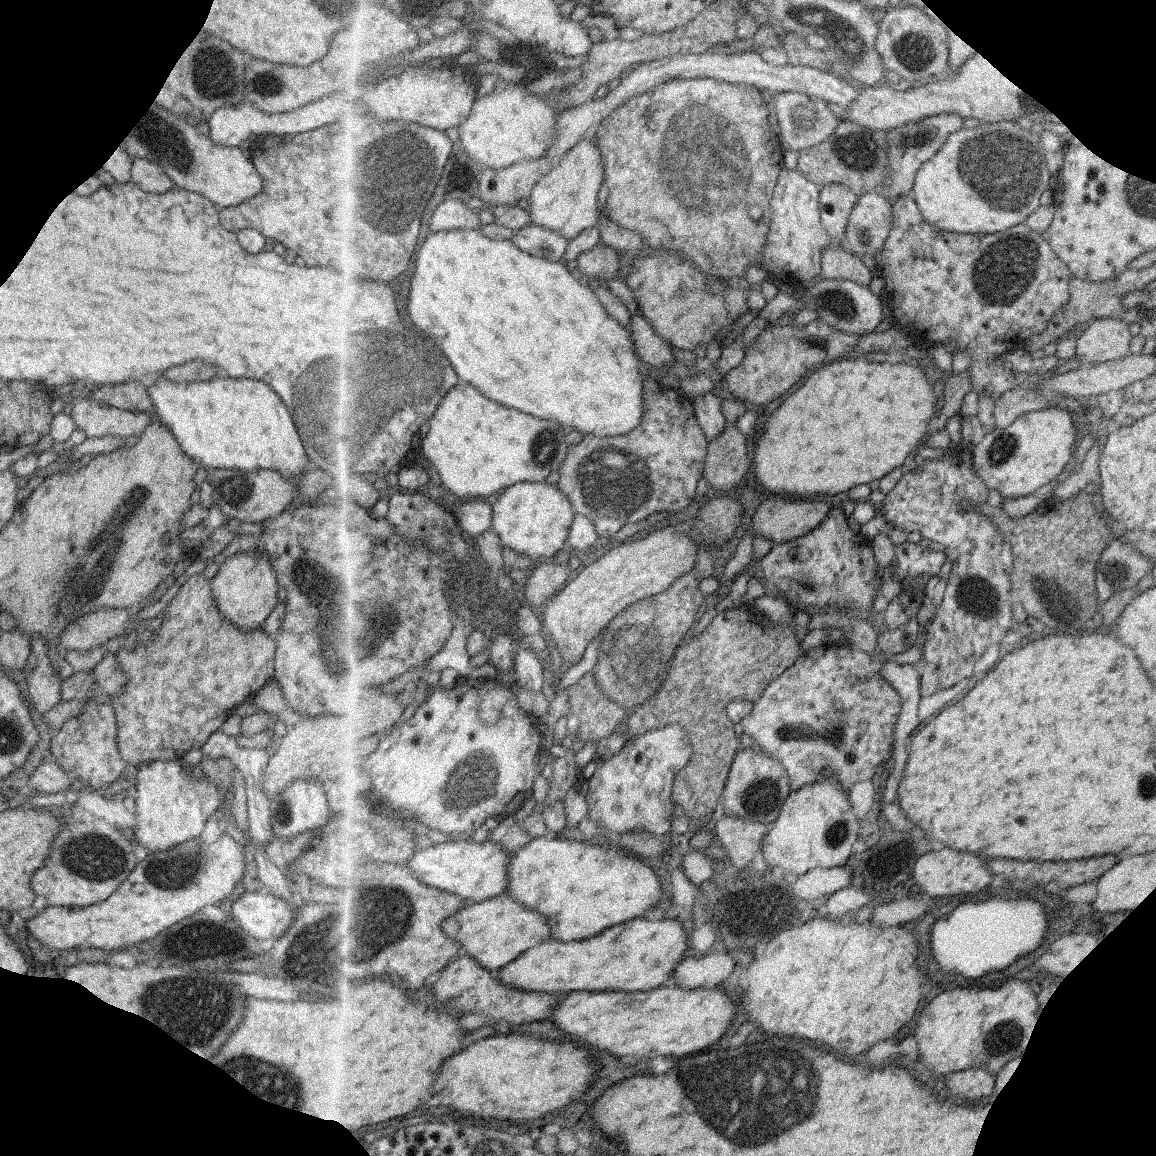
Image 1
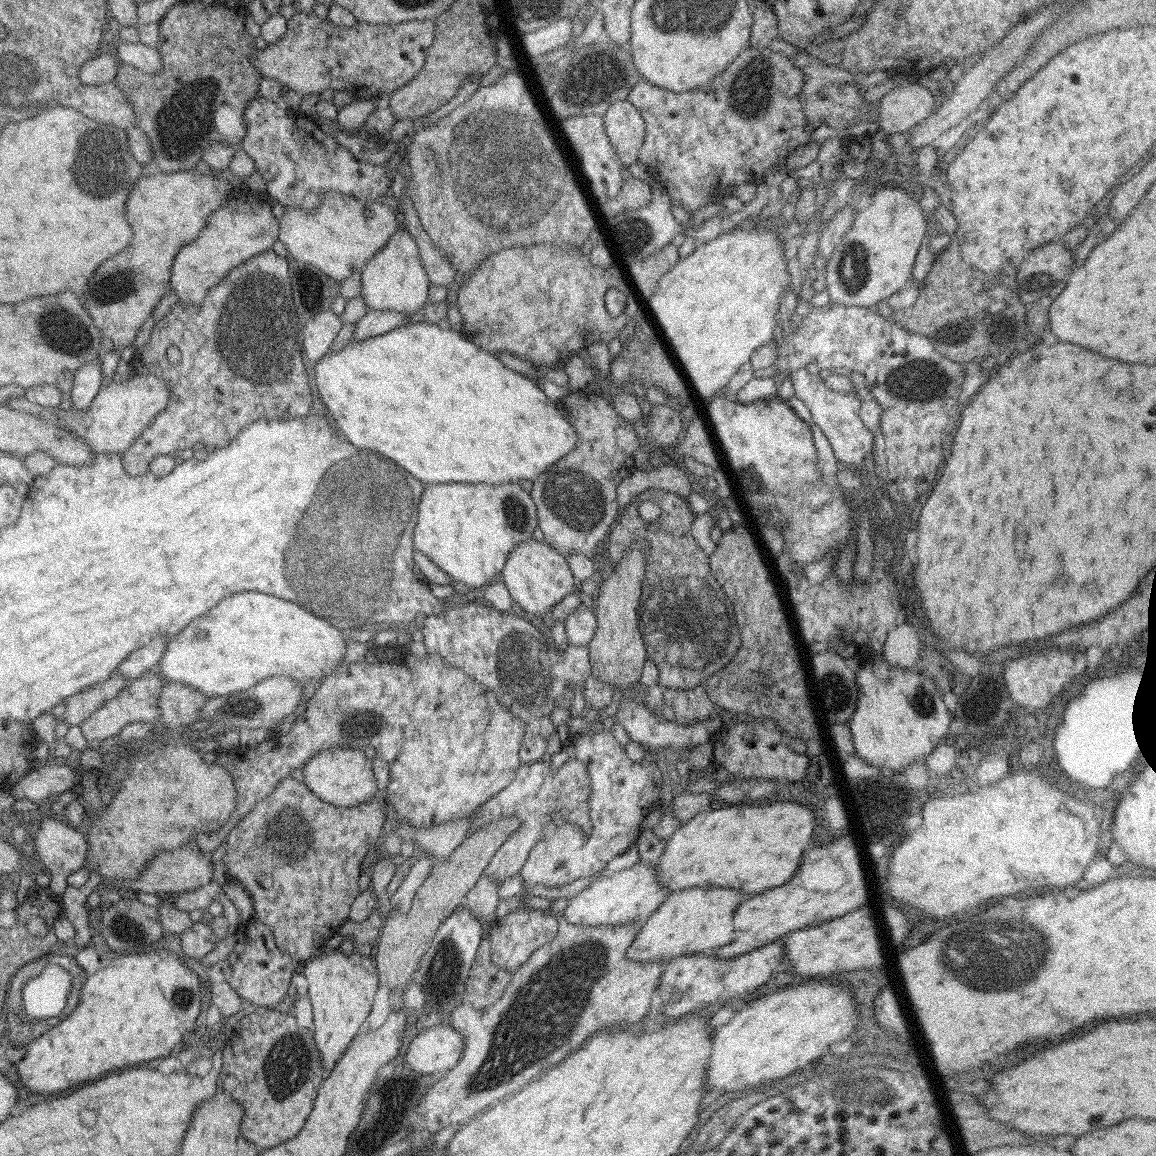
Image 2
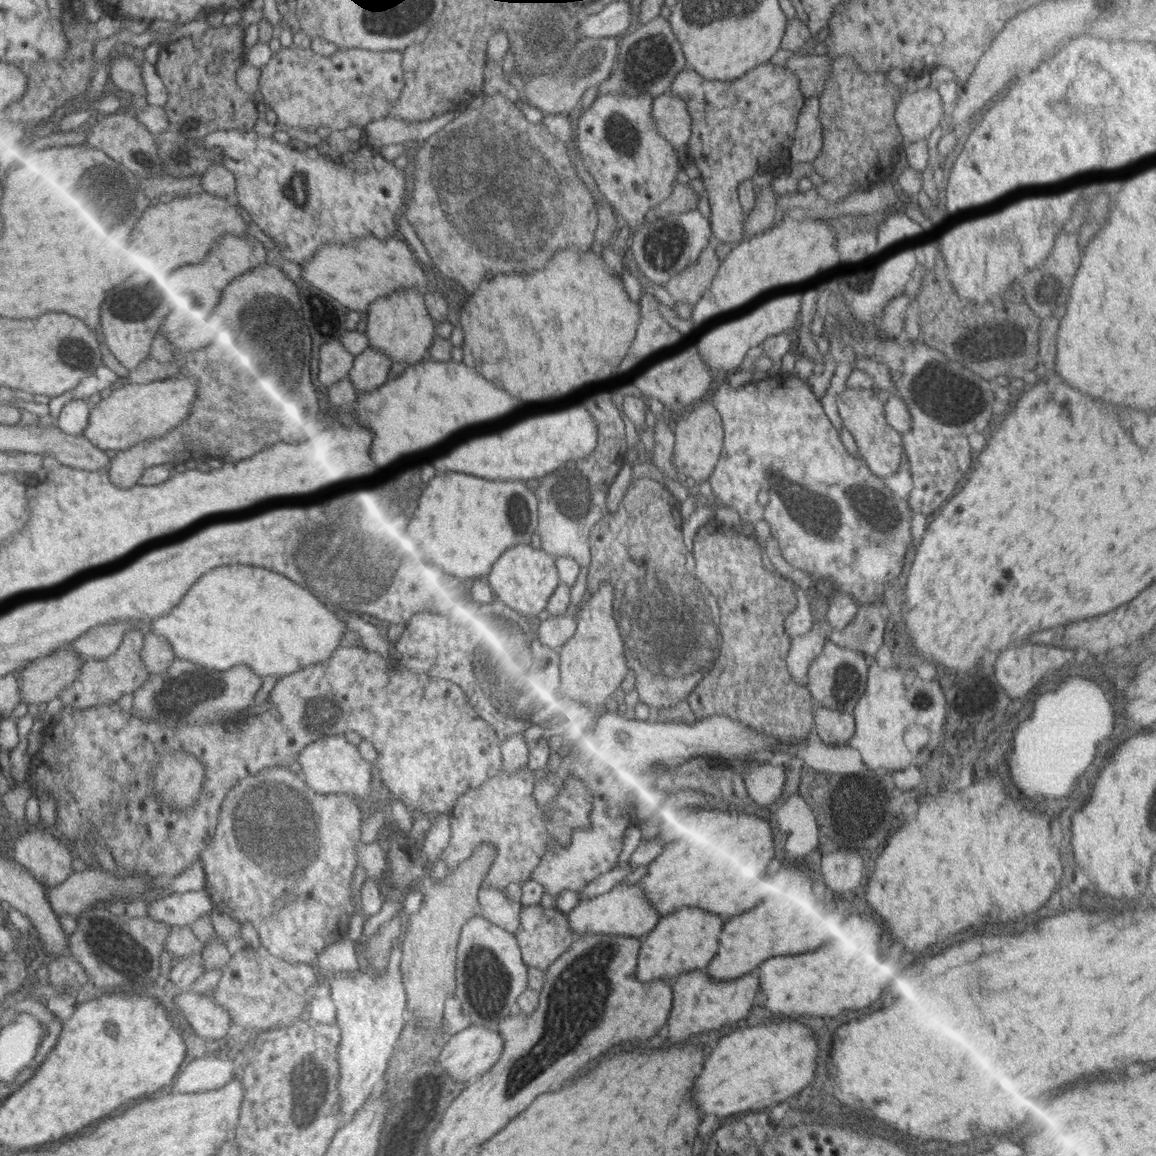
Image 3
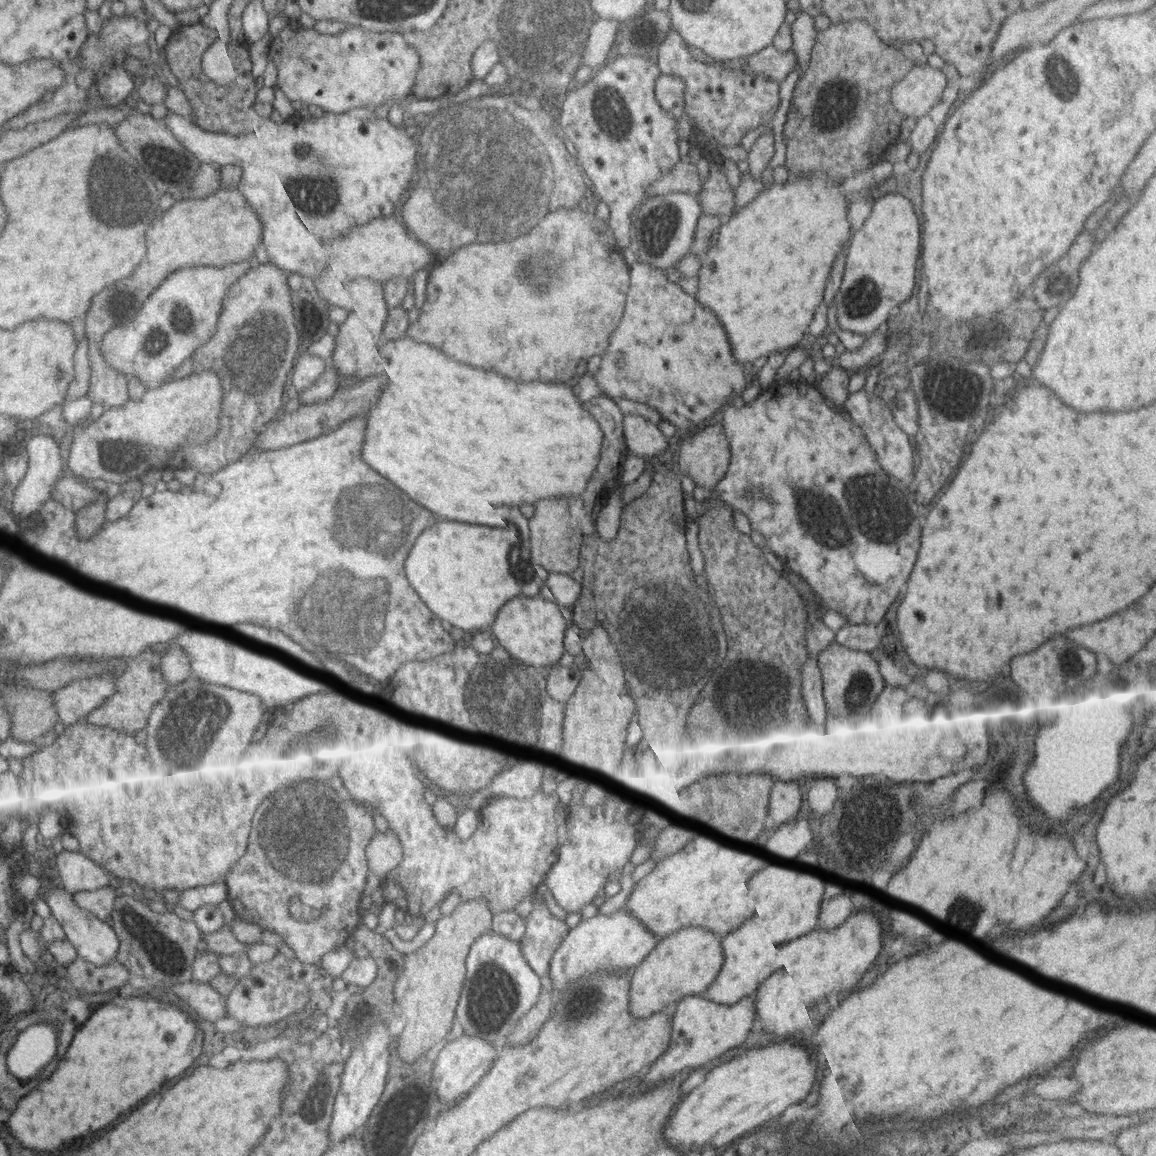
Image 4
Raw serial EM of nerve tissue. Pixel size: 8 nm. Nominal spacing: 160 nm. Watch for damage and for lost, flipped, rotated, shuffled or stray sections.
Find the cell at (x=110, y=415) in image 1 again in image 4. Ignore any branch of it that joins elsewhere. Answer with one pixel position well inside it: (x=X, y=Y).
(x=142, y=687)

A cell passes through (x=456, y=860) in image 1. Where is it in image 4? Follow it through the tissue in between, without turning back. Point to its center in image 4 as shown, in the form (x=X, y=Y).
(x=603, y=945)

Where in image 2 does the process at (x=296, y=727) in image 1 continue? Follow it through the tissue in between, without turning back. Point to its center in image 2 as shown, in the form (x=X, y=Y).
(x=405, y=940)

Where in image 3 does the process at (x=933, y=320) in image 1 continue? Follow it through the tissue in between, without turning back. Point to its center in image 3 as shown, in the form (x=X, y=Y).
(x=737, y=127)

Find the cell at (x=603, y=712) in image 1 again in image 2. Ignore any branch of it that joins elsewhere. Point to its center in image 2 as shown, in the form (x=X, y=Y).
(x=691, y=705)

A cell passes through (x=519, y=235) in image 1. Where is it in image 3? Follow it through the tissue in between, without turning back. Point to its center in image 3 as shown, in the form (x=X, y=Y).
(x=369, y=371)

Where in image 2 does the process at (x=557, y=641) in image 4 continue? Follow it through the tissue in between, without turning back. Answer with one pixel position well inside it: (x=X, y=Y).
(x=536, y=576)

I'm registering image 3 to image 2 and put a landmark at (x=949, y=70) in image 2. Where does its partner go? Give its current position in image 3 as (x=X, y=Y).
(x=941, y=76)

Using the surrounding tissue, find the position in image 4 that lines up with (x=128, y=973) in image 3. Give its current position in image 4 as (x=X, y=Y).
(x=153, y=963)

